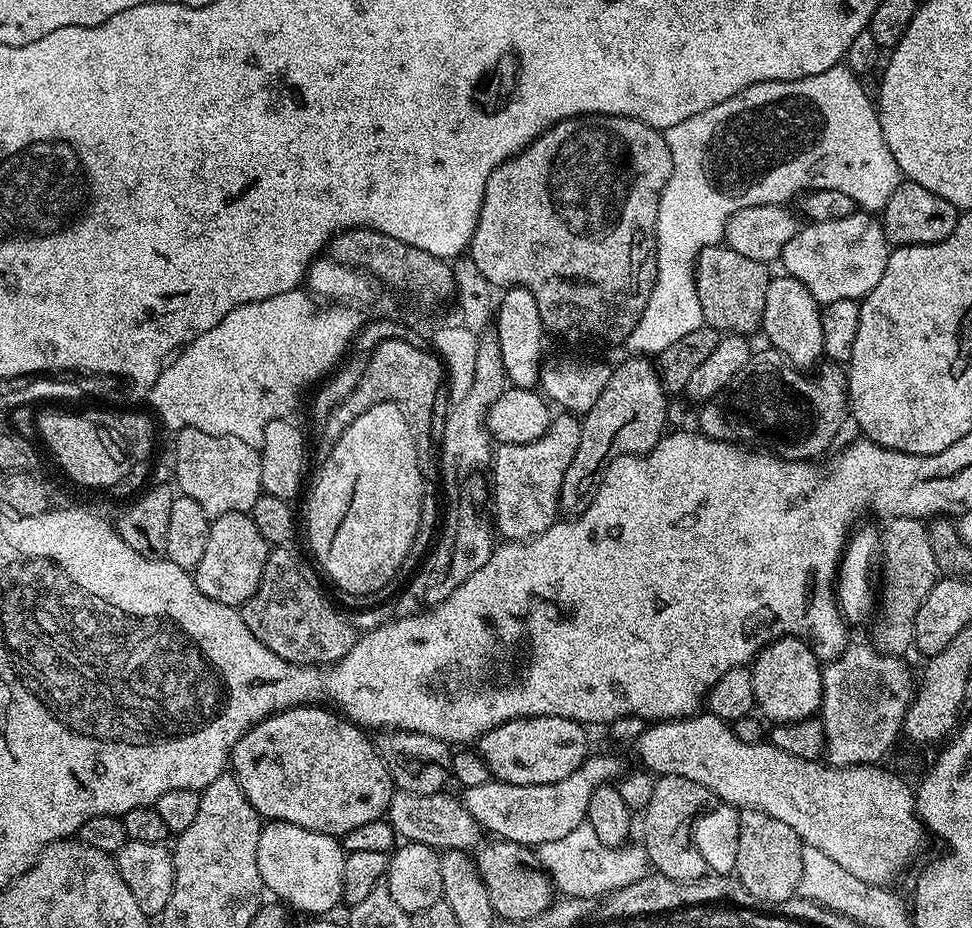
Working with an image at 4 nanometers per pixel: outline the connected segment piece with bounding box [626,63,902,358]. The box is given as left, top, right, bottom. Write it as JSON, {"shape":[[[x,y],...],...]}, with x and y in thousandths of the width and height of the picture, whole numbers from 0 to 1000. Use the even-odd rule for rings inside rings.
{"shape":[[[862,68],[854,75],[846,75],[846,80],[829,84],[780,88],[755,101],[755,106],[747,106],[747,110],[739,110],[739,114],[730,114],[730,119],[706,127],[706,131],[698,131],[698,136],[682,139],[685,157],[689,157],[691,186],[689,196],[679,206],[675,232],[677,295],[669,325],[665,325],[656,351],[652,351],[645,364],[647,380],[670,385],[683,379],[685,373],[693,373],[705,360],[725,352],[722,325],[718,325],[716,311],[716,278],[726,265],[744,260],[749,236],[759,226],[789,220],[807,222],[828,205],[849,203],[874,209],[882,225],[890,230],[908,230],[928,191],[920,166],[916,166],[916,157],[912,157],[907,149],[898,105],[893,105],[885,86],[882,79]]]}

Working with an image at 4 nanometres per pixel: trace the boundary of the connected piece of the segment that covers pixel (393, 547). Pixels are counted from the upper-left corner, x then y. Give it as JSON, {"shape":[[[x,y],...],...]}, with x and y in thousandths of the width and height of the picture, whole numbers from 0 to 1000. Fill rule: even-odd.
{"shape":[[[393,434],[381,438],[374,443],[368,443],[366,448],[355,459],[354,466],[342,480],[333,491],[333,501],[325,513],[325,523],[316,531],[317,534],[317,586],[329,607],[329,612],[350,633],[351,639],[381,640],[393,636],[401,626],[408,624],[414,605],[418,597],[422,597],[422,587],[426,585],[426,575],[430,575],[430,563],[434,554],[434,541],[438,533],[438,520],[431,506],[430,485],[424,468],[422,468],[421,456],[416,449],[415,442],[407,435]]]}

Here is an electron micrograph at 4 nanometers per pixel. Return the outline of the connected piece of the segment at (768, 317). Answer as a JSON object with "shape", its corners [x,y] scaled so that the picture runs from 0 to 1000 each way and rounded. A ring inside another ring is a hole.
{"shape":[[[810,295],[795,296],[788,313],[788,334],[784,334],[784,362],[798,378],[807,383],[807,387],[817,397],[831,399],[834,392],[843,393],[848,384],[846,373],[845,328],[821,304],[821,300]]]}

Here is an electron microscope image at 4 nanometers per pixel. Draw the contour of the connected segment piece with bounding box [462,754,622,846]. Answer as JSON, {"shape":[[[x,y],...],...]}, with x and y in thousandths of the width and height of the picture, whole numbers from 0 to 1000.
{"shape":[[[606,814],[604,819],[578,843],[565,845],[522,845],[515,841],[502,839],[498,846],[478,849],[475,853],[477,871],[487,879],[487,886],[507,902],[524,905],[530,909],[555,912],[582,903],[586,894],[605,883],[607,859],[620,845],[639,839],[638,819],[634,815]]]}

